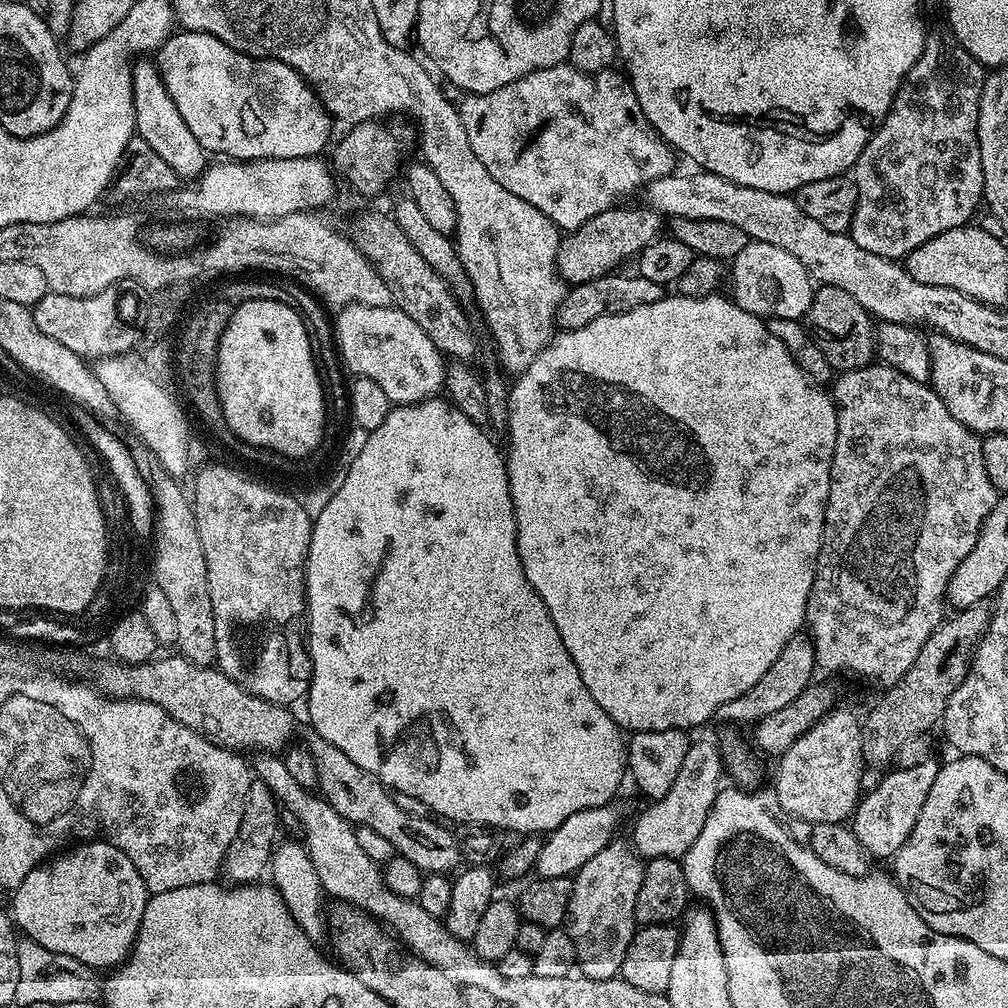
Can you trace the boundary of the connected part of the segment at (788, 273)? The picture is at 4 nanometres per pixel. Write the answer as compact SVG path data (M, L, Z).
M749 241L730 264L731 299L735 304L763 319L803 319L814 301L815 283L802 262L770 243Z

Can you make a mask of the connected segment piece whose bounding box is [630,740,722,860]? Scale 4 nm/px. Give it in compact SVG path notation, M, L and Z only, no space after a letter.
M712 740L693 741L686 752L685 761L674 778L670 790L661 798L649 803L632 830L631 841L638 856L649 860L654 857L681 859L702 832L709 811L722 790L722 758Z

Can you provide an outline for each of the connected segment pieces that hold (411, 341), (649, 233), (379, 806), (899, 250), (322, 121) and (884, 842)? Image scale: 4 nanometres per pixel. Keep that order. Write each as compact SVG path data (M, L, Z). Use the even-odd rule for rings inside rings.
M345 304L337 312L340 313L334 316L335 347L338 349L343 367L348 372L352 371L353 377L369 379L370 382L376 383L392 406L420 404L424 400L433 399L443 389L445 357L436 349L434 342L430 342L430 338L422 334L418 322L414 322L410 314L395 306L362 306L361 304Z
M617 206L590 218L590 222L578 226L561 239L556 266L565 285L571 286L590 282L594 278L611 276L619 269L616 268L619 264L626 263L631 256L632 259L639 257L643 248L660 239L660 227L663 224L665 227L665 217L647 206L624 207L628 206Z
M305 732L303 743L314 758L319 791L342 818L353 826L369 828L382 834L382 838L390 842L395 855L414 862L414 866L418 866L425 874L448 874L461 867L462 844L458 836L456 840L455 834L451 832L453 829L447 823L431 815L419 816L399 809L393 793L385 788L379 778L362 770L358 762L350 762L350 758L346 758L338 746L326 742L316 732Z
M929 31L924 49L898 90L886 118L873 132L870 142L856 159L854 179L858 186L858 206L850 235L862 250L887 260L903 261L918 246L930 242L946 230L965 227L984 200L984 175L978 146L978 106L986 79L984 65L978 63L951 31Z
M180 30L169 36L160 47L158 67L170 98L174 98L174 106L178 106L178 114L186 118L186 126L190 126L194 138L198 138L198 142L209 154L221 152L224 155L221 157L229 161L247 162L320 156L323 148L329 147L328 135L334 125L333 117L320 97L312 91L311 84L289 64L247 56L205 32Z
M929 758L921 764L909 768L897 767L889 776L881 775L861 795L854 815L850 820L852 832L862 842L869 857L880 860L895 857L898 849L910 838L914 830L914 822L918 822L918 814L922 814L922 802L926 802L926 794L930 794L930 786L934 786L934 778L938 767L937 761Z

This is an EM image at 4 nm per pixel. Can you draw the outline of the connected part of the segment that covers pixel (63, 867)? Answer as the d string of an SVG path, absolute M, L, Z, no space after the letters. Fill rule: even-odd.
M99 839L80 842L75 847L73 852L53 855L26 874L22 886L11 893L10 915L15 927L27 939L38 942L38 946L78 958L78 962L93 970L112 970L123 964L131 953L150 893L142 882L142 874L134 870L134 862L130 862L130 858L114 845Z

